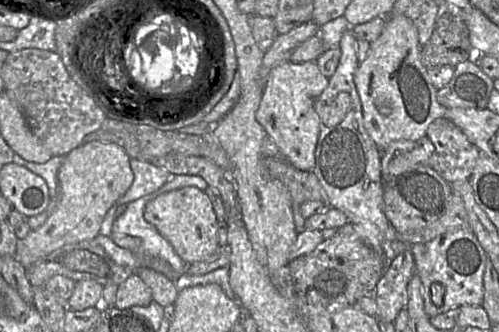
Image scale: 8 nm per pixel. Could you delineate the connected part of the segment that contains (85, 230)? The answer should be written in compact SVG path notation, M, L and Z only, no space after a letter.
M87 142L66 156L58 171L58 204L46 222L18 241L16 259L28 268L52 251L94 238L108 210L128 191L133 183L130 157L119 145L110 142Z

